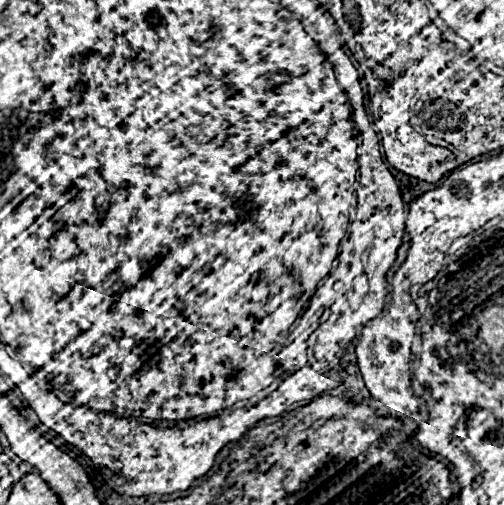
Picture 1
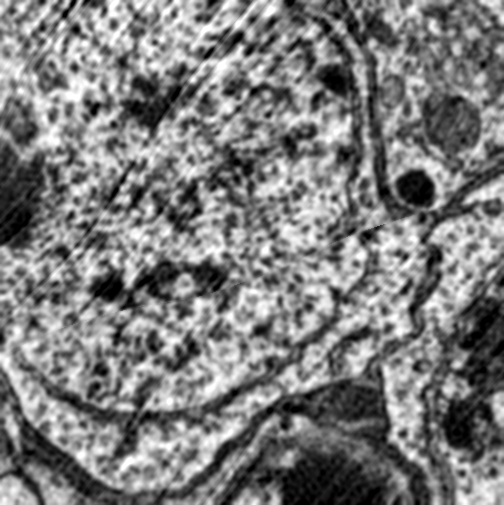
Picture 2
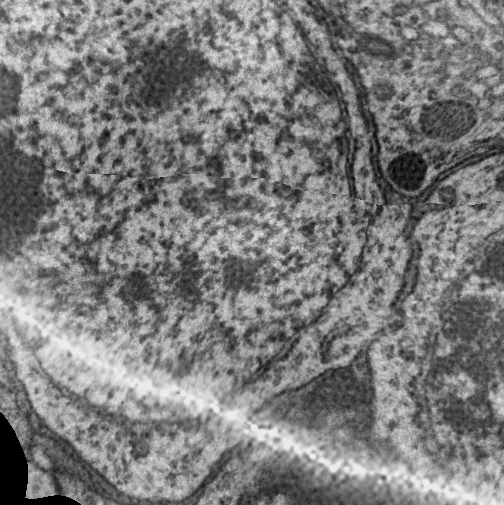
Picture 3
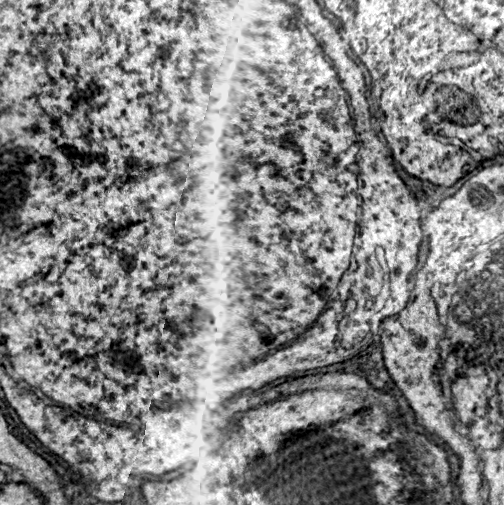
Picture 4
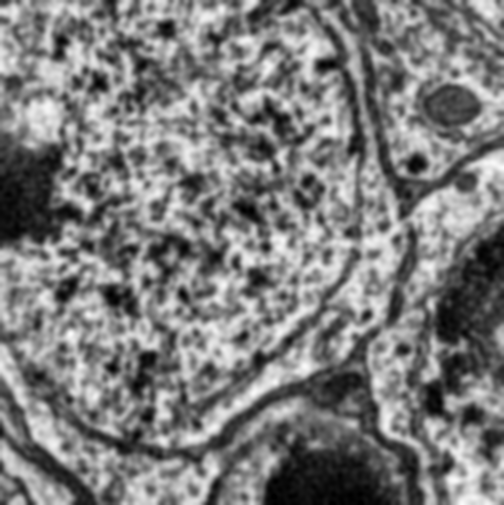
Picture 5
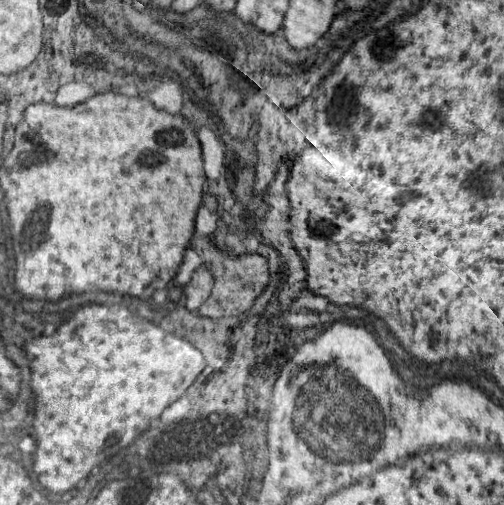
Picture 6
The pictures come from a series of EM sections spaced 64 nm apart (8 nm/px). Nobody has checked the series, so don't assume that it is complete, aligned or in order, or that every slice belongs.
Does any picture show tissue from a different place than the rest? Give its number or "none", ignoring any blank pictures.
6

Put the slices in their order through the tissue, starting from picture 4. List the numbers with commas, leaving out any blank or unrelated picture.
4, 1, 5, 2, 3

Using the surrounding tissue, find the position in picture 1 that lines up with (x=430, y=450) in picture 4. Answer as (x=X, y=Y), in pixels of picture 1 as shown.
(x=440, y=470)

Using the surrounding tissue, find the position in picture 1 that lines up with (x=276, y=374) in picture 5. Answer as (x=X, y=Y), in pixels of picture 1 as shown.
(x=299, y=385)

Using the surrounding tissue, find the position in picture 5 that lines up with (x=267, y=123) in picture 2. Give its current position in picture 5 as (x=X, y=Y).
(x=276, y=108)

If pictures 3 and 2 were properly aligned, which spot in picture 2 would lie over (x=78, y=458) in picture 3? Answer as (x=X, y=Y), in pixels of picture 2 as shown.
(x=66, y=464)

